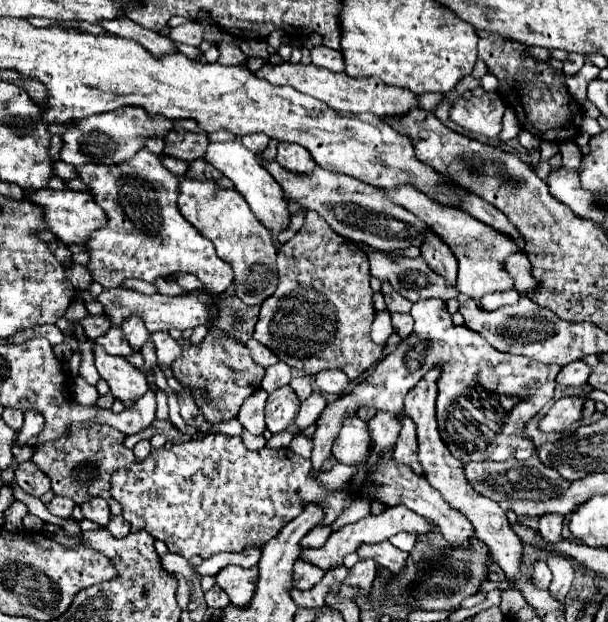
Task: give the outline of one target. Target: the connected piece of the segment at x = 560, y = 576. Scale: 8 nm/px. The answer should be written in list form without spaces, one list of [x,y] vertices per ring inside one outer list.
[[[550,557],[546,563],[548,563],[550,571],[552,571],[550,593],[560,603],[564,603],[564,597],[568,595],[568,589],[570,589],[572,579],[574,579],[574,569],[570,565],[570,559],[566,559],[566,557]]]

